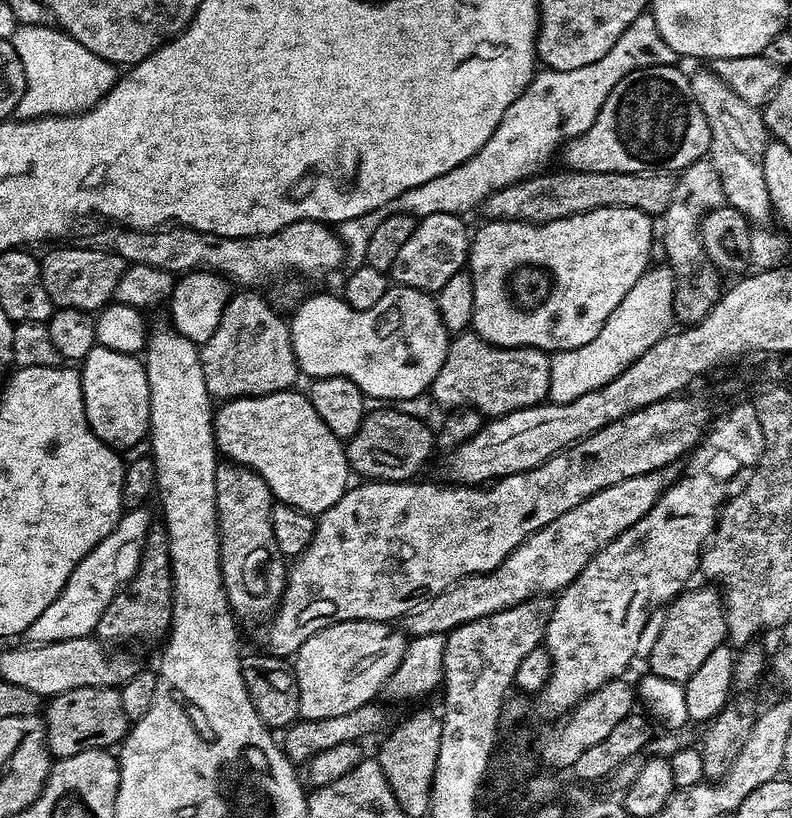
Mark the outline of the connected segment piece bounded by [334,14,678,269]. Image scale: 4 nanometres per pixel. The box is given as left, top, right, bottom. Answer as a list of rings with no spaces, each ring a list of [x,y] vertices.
[[[645,14],[634,18],[634,22],[622,30],[622,38],[618,38],[618,42],[614,42],[614,46],[610,46],[610,51],[603,58],[598,58],[598,62],[578,66],[578,70],[544,68],[537,71],[526,90],[510,102],[510,110],[502,114],[502,122],[498,122],[494,134],[490,134],[486,146],[482,146],[478,154],[462,162],[462,166],[454,166],[454,170],[438,174],[438,178],[430,178],[430,182],[422,182],[422,186],[414,186],[414,190],[406,190],[406,194],[398,194],[398,198],[391,200],[384,208],[358,218],[346,218],[346,222],[335,225],[334,231],[344,244],[347,267],[361,268],[365,264],[366,246],[374,234],[374,226],[390,214],[401,212],[417,218],[430,214],[463,217],[464,212],[470,211],[475,204],[476,207],[483,205],[491,192],[537,175],[555,152],[557,155],[569,140],[586,134],[586,130],[594,126],[594,118],[598,118],[602,102],[610,98],[610,90],[614,90],[626,74],[646,66],[676,64],[677,60],[676,52],[670,50],[662,34],[658,34],[658,26],[652,15]]]

